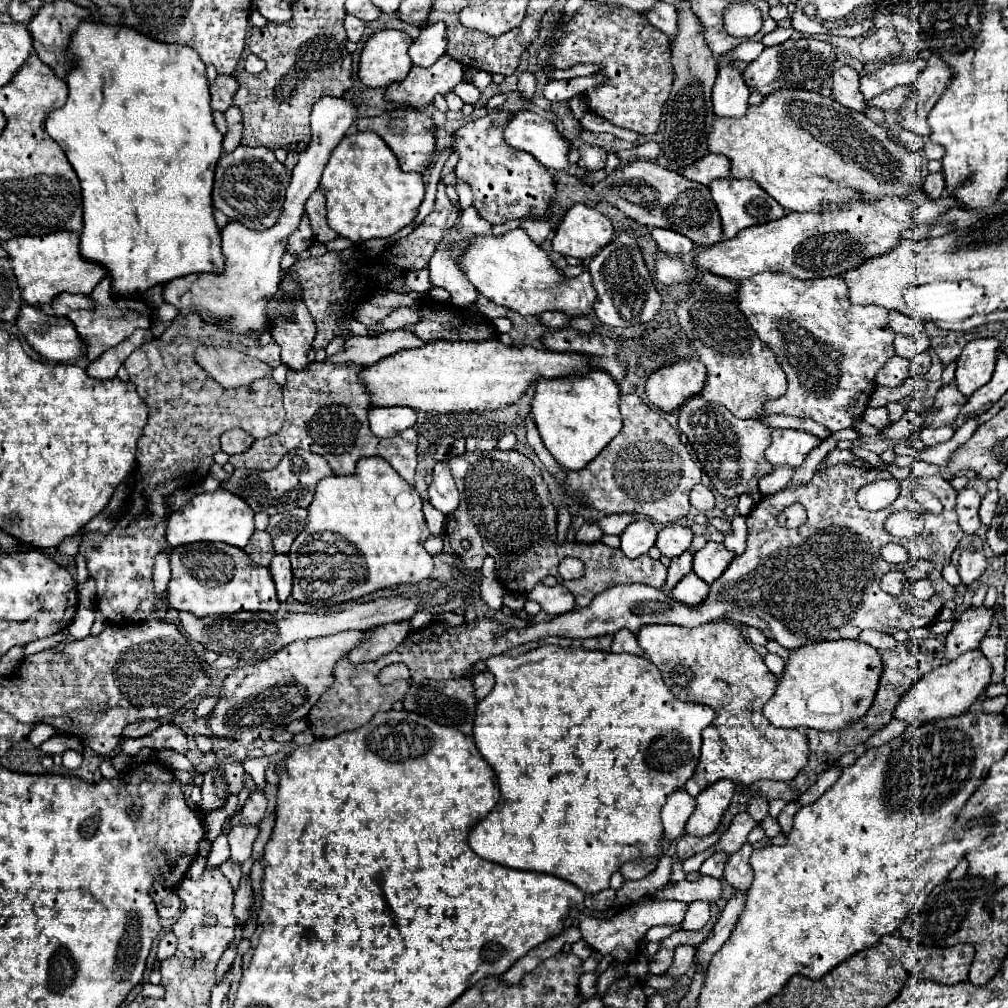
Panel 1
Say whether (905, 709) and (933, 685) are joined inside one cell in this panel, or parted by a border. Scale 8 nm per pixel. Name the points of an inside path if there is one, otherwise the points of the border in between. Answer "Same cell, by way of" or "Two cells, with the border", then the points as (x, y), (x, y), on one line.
Same cell, by way of (921, 702)

